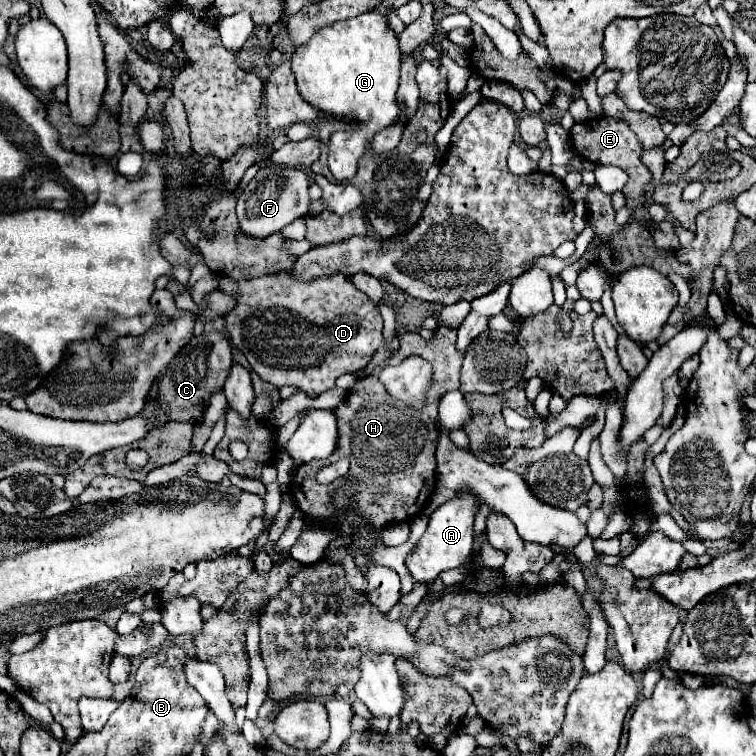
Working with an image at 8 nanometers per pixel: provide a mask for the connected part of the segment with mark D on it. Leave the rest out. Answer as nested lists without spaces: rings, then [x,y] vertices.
[[[287,273],[265,275],[249,281],[221,277],[219,289],[237,297],[237,307],[225,315],[231,343],[247,357],[249,367],[263,381],[275,387],[295,385],[309,397],[319,397],[321,393],[335,387],[335,379],[339,375],[365,369],[373,353],[383,347],[383,317],[379,309],[365,293],[355,289],[351,279],[345,275],[321,277],[307,283],[293,281]]]

